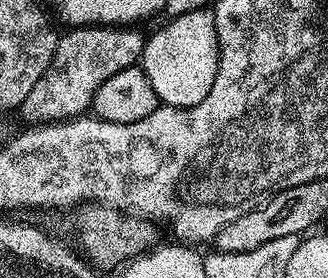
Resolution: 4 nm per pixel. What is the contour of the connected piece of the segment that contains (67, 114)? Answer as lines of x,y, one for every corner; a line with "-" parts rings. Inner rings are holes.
87,24
74,26
70,32
62,32
58,37
58,45
52,54
52,62
48,62
48,70
40,74
36,86
28,90
28,98
20,105
20,113
30,126
39,124
56,124
63,120
72,120
91,111
96,90
112,78
112,74
120,74
120,70
128,70
135,67
141,61
142,51
146,45
148,36
141,32
138,26
115,26
112,24

